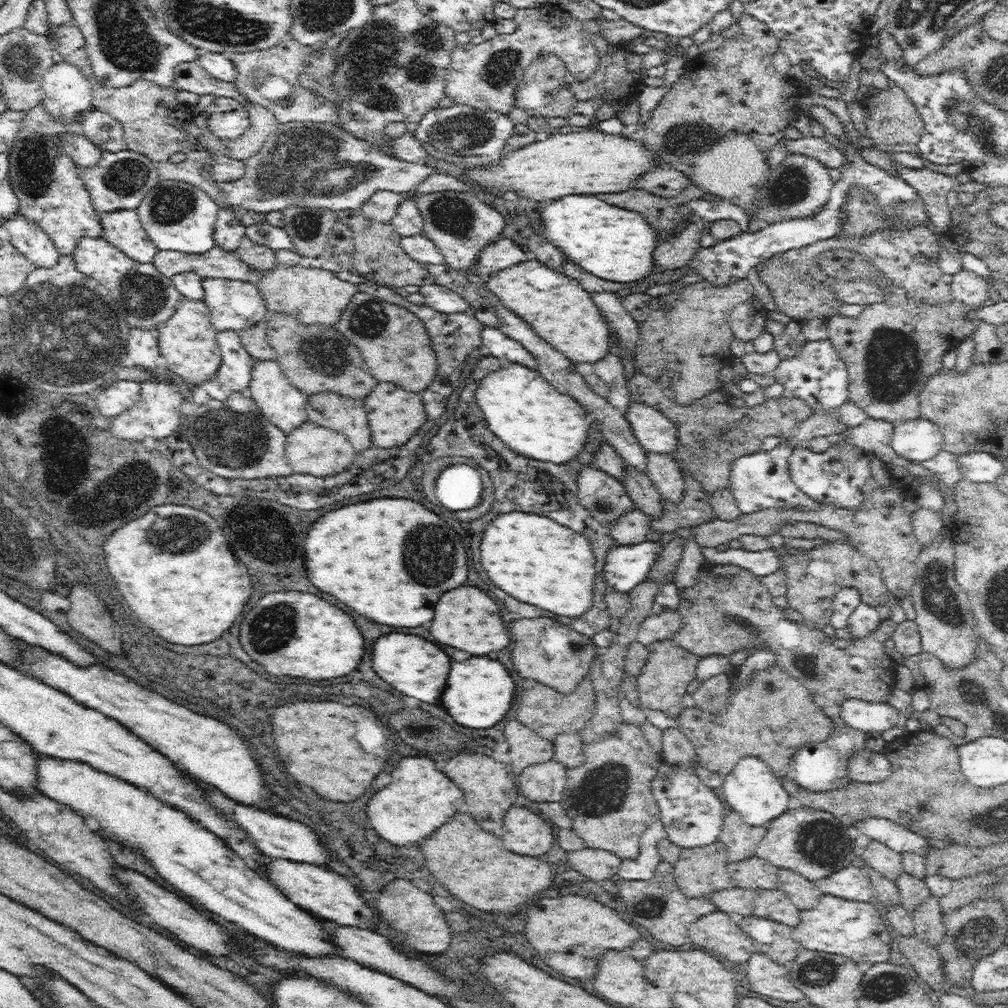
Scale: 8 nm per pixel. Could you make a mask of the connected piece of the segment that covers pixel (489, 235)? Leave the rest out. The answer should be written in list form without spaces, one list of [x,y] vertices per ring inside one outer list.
[[[441,190],[417,194],[412,199],[418,209],[423,233],[433,240],[434,247],[443,255],[446,267],[464,270],[469,262],[478,256],[482,246],[500,238],[505,227],[504,218],[498,211],[484,204],[467,190]]]

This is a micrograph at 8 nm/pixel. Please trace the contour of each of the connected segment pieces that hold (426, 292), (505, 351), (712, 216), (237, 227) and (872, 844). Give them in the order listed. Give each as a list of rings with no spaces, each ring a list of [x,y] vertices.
[[[435,282],[418,286],[423,304],[443,313],[468,310],[467,302],[451,288]]]
[[[486,327],[482,329],[481,339],[483,345],[498,357],[509,360],[510,363],[520,363],[529,369],[537,370],[537,362],[524,345],[512,337],[506,335],[501,329]]]
[[[714,195],[712,200],[697,198],[689,202],[693,212],[700,216],[702,221],[710,222],[716,219],[732,218],[740,223],[741,231],[748,228],[749,218],[744,214],[741,206],[728,199]]]
[[[219,207],[211,236],[214,246],[224,252],[235,251],[244,238],[244,227],[231,207]]]
[[[870,839],[860,854],[874,869],[891,880],[896,880],[900,871],[903,870],[903,860],[900,853],[877,840]]]

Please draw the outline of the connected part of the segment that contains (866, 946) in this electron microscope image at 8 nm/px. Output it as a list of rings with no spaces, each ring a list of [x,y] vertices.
[[[823,894],[814,907],[801,911],[800,918],[800,926],[792,930],[792,935],[802,947],[808,950],[841,954],[856,962],[889,961],[890,943],[893,939],[886,929],[886,921],[880,917],[878,906]]]

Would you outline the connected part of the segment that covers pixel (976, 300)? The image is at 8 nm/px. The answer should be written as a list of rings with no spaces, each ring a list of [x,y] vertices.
[[[963,269],[953,275],[951,293],[956,301],[978,308],[978,306],[989,304],[988,287],[990,283],[988,279]]]

